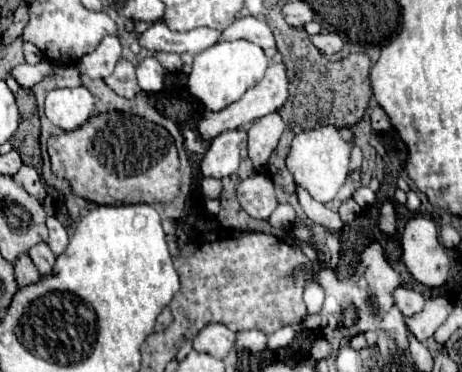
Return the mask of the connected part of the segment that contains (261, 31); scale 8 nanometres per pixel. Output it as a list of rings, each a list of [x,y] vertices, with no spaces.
[[[241,17],[233,25],[229,25],[221,35],[221,41],[235,41],[235,39],[253,41],[263,49],[275,47],[275,37],[269,25],[257,17]]]

